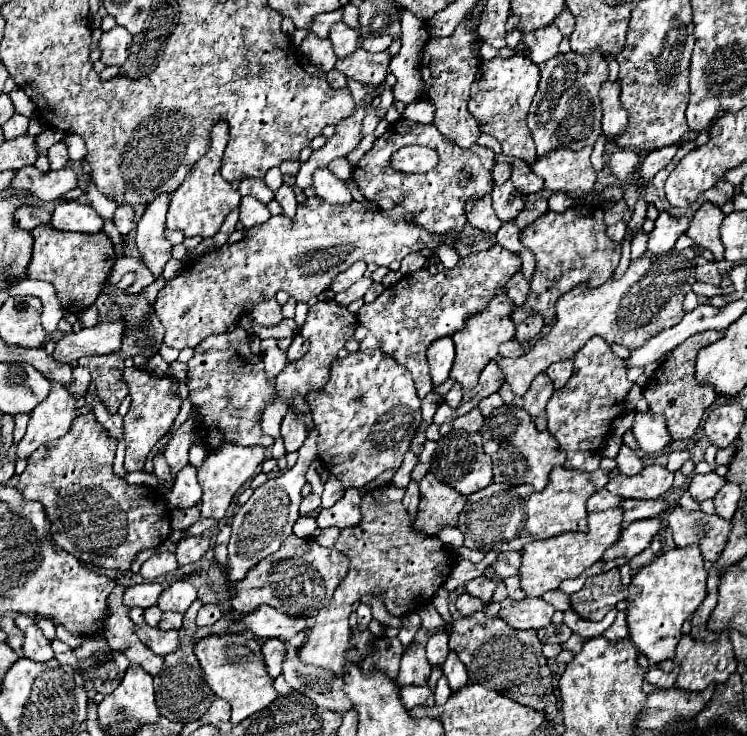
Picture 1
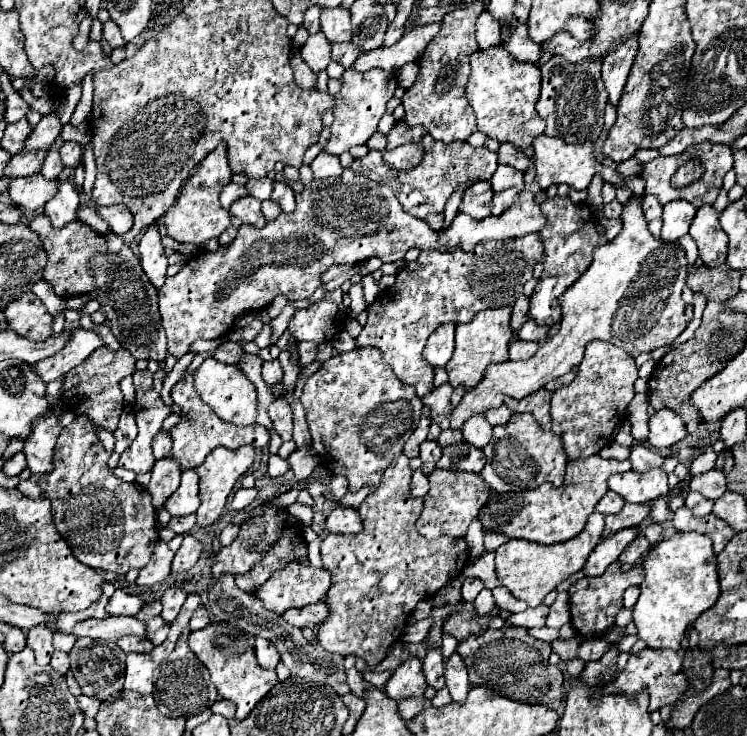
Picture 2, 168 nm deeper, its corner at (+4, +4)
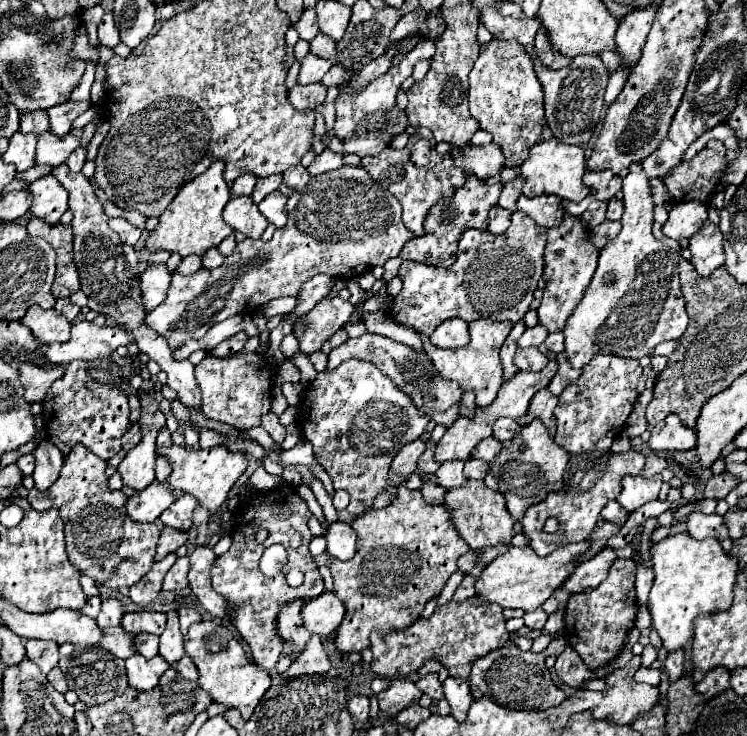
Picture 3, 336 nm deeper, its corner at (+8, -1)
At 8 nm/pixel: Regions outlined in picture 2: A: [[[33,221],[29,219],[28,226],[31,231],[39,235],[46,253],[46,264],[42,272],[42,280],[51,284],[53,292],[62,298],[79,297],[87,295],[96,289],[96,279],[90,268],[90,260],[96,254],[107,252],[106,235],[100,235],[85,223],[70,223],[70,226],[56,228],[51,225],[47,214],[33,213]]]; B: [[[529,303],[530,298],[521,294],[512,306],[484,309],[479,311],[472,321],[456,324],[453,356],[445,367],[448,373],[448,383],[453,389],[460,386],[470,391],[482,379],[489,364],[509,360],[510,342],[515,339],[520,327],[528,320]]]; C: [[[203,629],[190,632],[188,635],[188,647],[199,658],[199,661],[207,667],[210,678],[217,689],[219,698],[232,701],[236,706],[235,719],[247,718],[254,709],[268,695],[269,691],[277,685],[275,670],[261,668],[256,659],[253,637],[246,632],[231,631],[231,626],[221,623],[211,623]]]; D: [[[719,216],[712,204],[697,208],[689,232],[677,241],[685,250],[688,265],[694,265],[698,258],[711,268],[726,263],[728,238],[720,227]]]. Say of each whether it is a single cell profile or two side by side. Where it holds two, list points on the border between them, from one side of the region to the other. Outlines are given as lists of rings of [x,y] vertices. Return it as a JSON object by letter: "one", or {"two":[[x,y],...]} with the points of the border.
{"A":"one","B":{"two":[[510,306],[509,323],[515,336]]},"C":"one","D":{"two":[[688,232],[696,244],[699,257]]}}

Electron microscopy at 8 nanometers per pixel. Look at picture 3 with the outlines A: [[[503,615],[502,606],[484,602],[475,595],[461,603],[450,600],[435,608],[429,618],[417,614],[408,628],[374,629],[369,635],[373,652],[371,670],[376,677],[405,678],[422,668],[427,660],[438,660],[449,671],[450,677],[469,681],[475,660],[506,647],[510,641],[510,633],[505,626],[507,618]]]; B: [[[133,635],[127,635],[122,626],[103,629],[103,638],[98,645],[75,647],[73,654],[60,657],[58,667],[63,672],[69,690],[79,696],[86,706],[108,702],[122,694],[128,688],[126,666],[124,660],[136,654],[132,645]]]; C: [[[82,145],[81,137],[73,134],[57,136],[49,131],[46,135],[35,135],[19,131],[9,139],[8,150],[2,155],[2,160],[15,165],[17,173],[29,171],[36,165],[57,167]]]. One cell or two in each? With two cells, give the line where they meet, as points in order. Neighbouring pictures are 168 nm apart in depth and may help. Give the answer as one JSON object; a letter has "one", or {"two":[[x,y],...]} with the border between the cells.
{"A":"one","B":{"two":[[98,646],[111,653],[123,660]]},"C":{"two":[[38,135],[35,150],[36,164]]}}

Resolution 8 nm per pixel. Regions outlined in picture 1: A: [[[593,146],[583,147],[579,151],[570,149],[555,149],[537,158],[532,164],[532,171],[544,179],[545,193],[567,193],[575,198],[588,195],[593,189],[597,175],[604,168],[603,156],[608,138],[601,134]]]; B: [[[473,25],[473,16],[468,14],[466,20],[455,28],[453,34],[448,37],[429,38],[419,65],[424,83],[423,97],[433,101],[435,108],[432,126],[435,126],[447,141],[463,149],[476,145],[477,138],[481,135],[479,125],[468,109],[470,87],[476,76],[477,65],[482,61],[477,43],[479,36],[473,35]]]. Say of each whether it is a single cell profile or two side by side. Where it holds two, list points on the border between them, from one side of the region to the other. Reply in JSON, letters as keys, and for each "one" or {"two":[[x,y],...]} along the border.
{"A":{"two":[[593,146],[590,152],[590,165],[597,173]]},"B":"one"}

